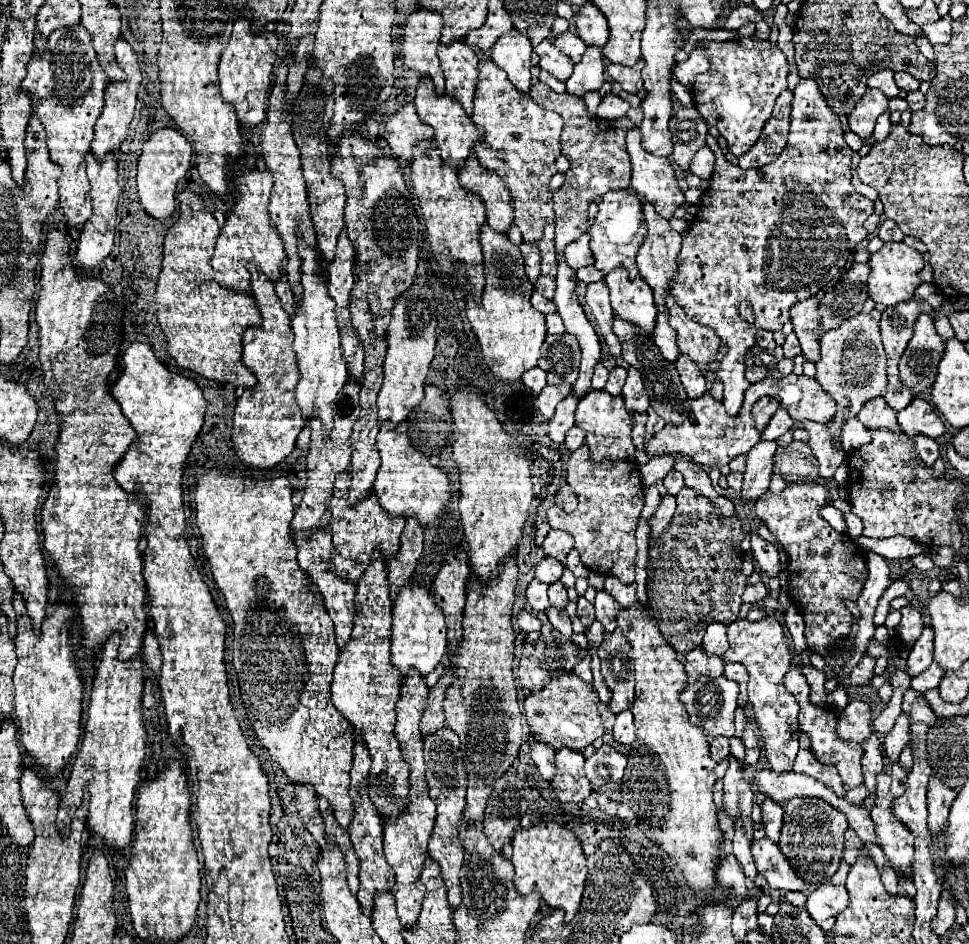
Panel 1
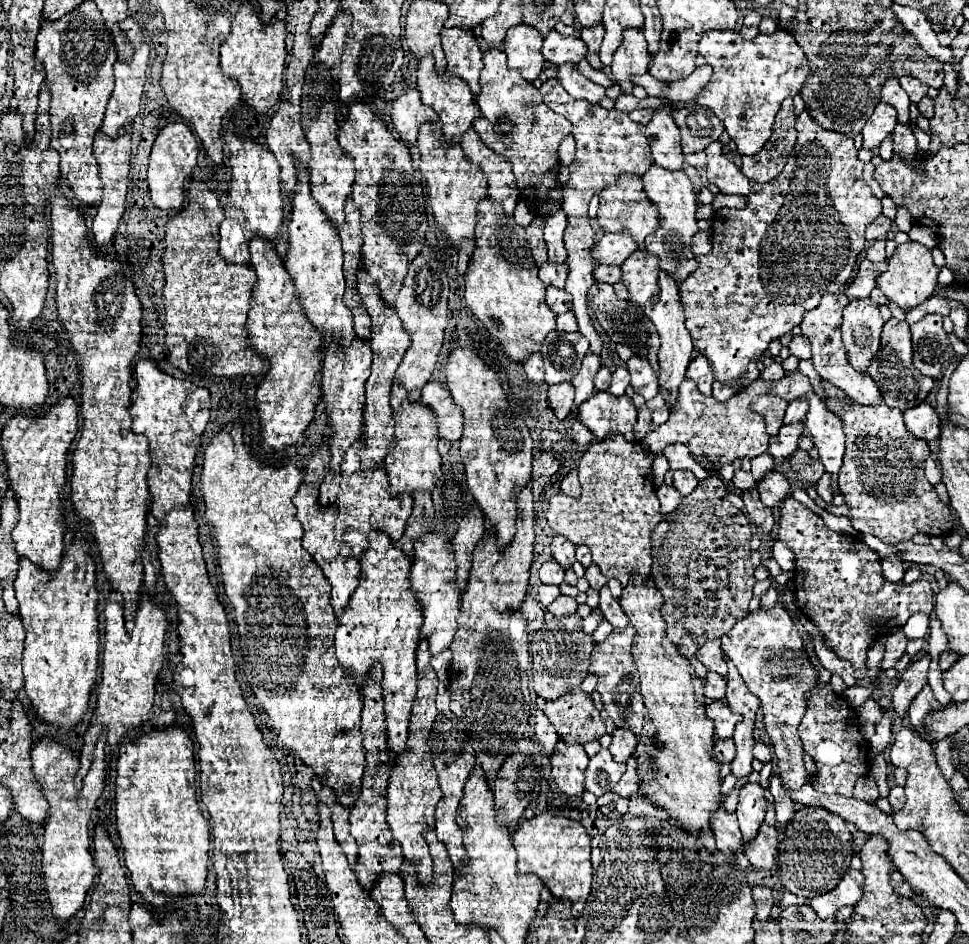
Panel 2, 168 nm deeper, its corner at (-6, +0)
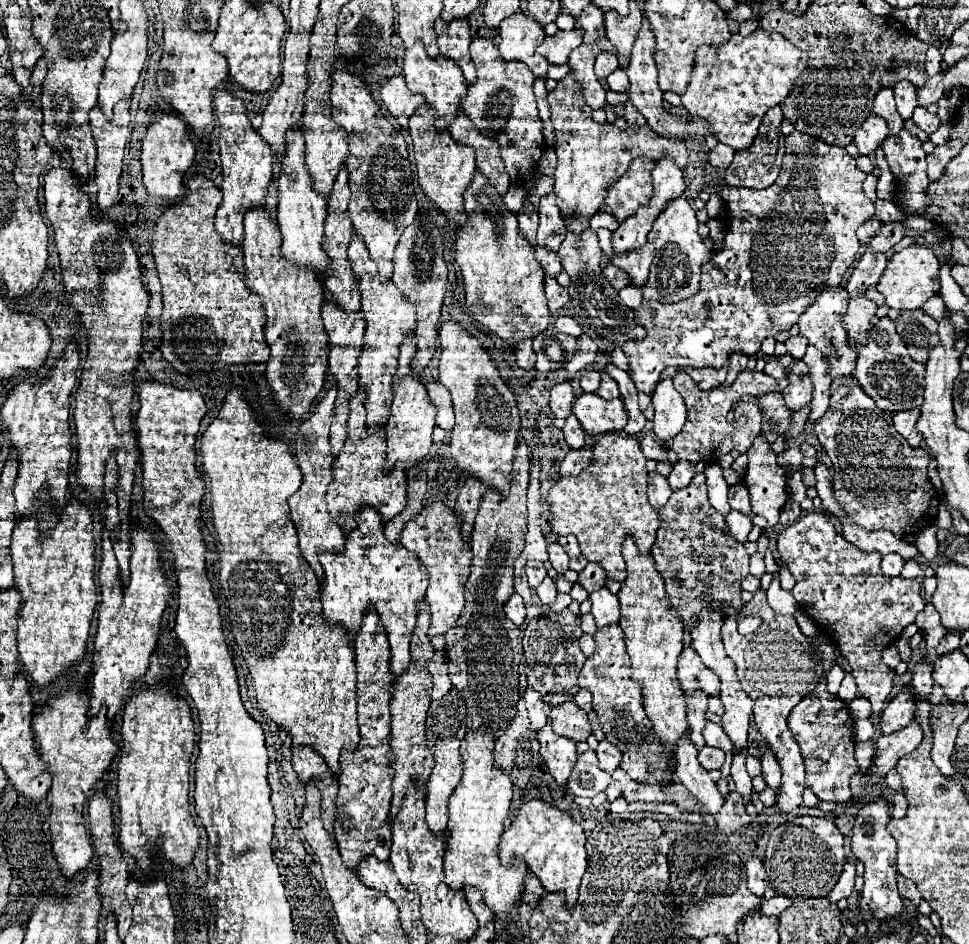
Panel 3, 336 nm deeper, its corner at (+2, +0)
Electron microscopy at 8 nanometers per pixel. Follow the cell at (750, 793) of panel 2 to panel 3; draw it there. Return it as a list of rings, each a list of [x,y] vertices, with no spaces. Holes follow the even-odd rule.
[[[733,749],[733,765],[731,765],[731,779],[735,781],[735,791],[743,795],[743,799],[751,799],[751,777],[745,769],[745,757],[747,757],[747,749],[743,751],[737,751]]]

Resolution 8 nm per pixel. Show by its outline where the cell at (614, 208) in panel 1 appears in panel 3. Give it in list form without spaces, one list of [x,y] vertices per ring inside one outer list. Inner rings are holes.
[[[637,157],[629,165],[625,175],[611,189],[607,189],[605,209],[617,221],[625,221],[637,211],[637,207],[649,203],[649,197],[653,195],[653,183],[651,183],[653,167],[655,161]]]

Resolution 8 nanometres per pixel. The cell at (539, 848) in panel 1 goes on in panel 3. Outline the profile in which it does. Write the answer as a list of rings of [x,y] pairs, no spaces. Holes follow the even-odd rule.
[[[539,799],[521,805],[511,827],[501,837],[501,861],[511,863],[513,857],[521,857],[549,893],[565,891],[567,905],[573,907],[577,903],[577,889],[587,867],[585,833],[565,811],[545,805]]]

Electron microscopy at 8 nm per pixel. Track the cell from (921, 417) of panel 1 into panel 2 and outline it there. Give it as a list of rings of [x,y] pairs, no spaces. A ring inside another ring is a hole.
[[[921,403],[917,407],[903,411],[903,421],[907,429],[913,433],[913,437],[925,441],[933,441],[941,433],[941,419],[929,403]]]

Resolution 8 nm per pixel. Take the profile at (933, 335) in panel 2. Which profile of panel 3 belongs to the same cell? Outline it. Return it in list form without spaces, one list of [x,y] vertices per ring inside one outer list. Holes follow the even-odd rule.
[[[901,311],[895,325],[913,361],[925,363],[929,349],[937,345],[937,321],[925,311]]]

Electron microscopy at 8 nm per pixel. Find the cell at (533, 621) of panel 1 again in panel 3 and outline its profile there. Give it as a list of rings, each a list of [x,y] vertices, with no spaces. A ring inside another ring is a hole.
[[[513,593],[511,599],[507,601],[505,605],[505,615],[515,623],[515,625],[521,625],[525,621],[525,605],[523,605],[523,599],[519,593]]]

